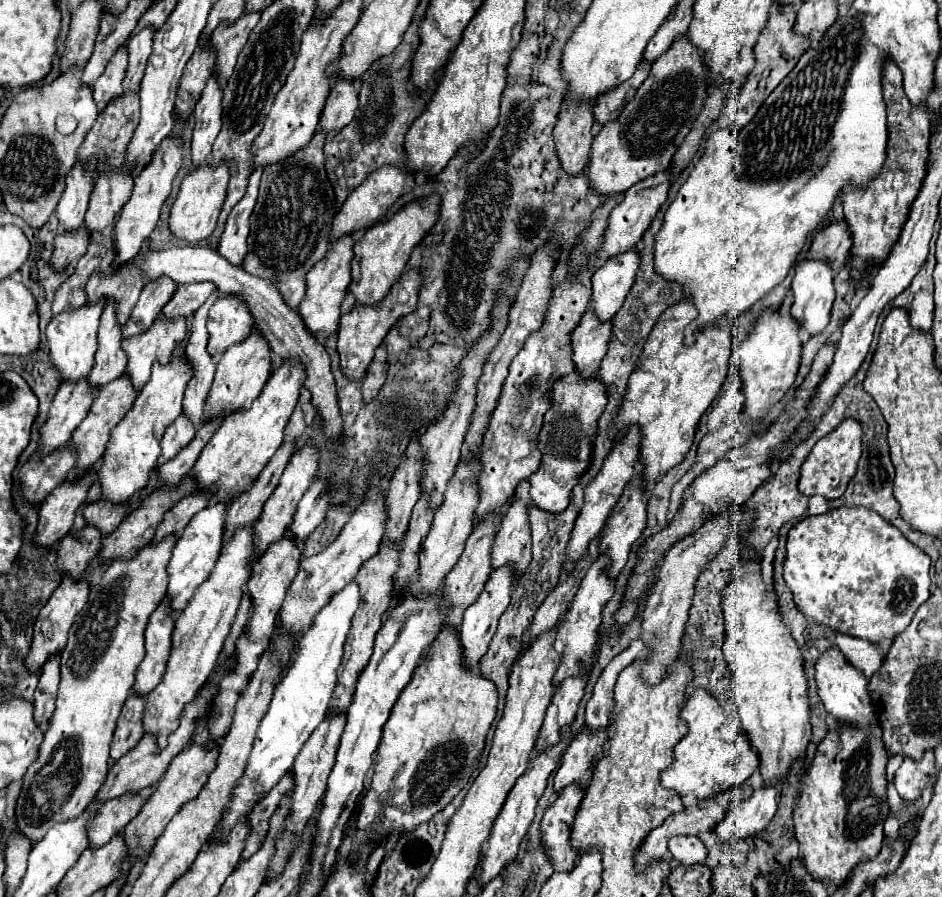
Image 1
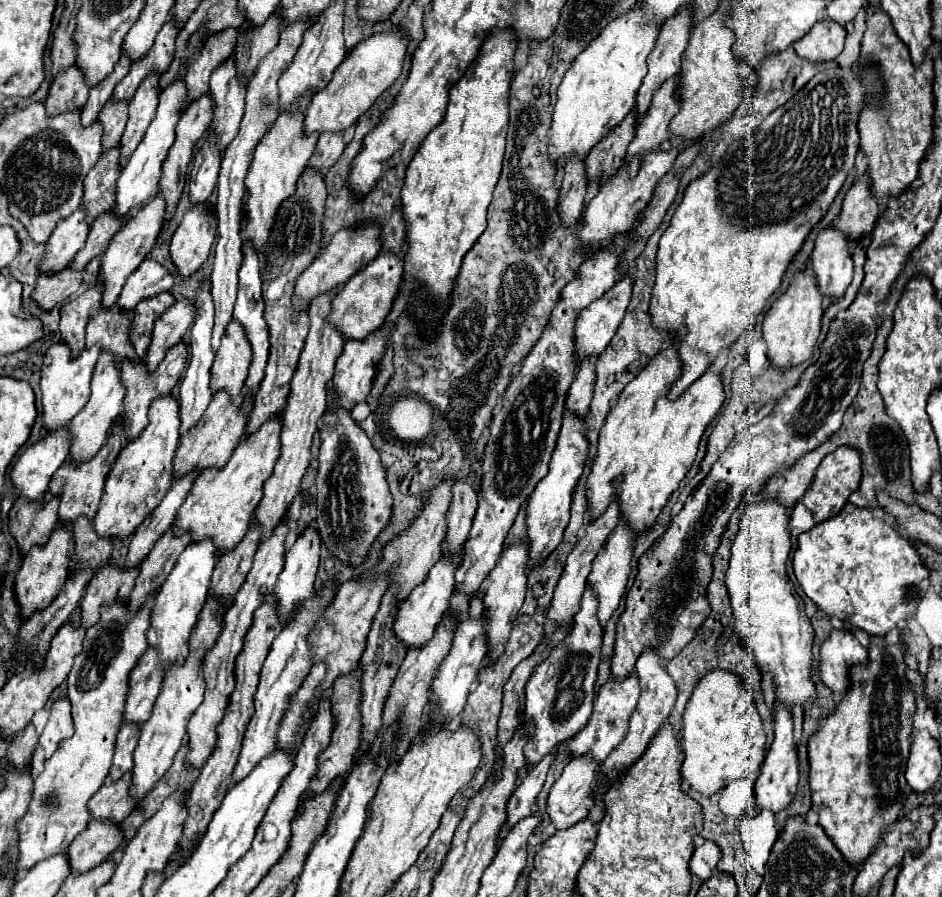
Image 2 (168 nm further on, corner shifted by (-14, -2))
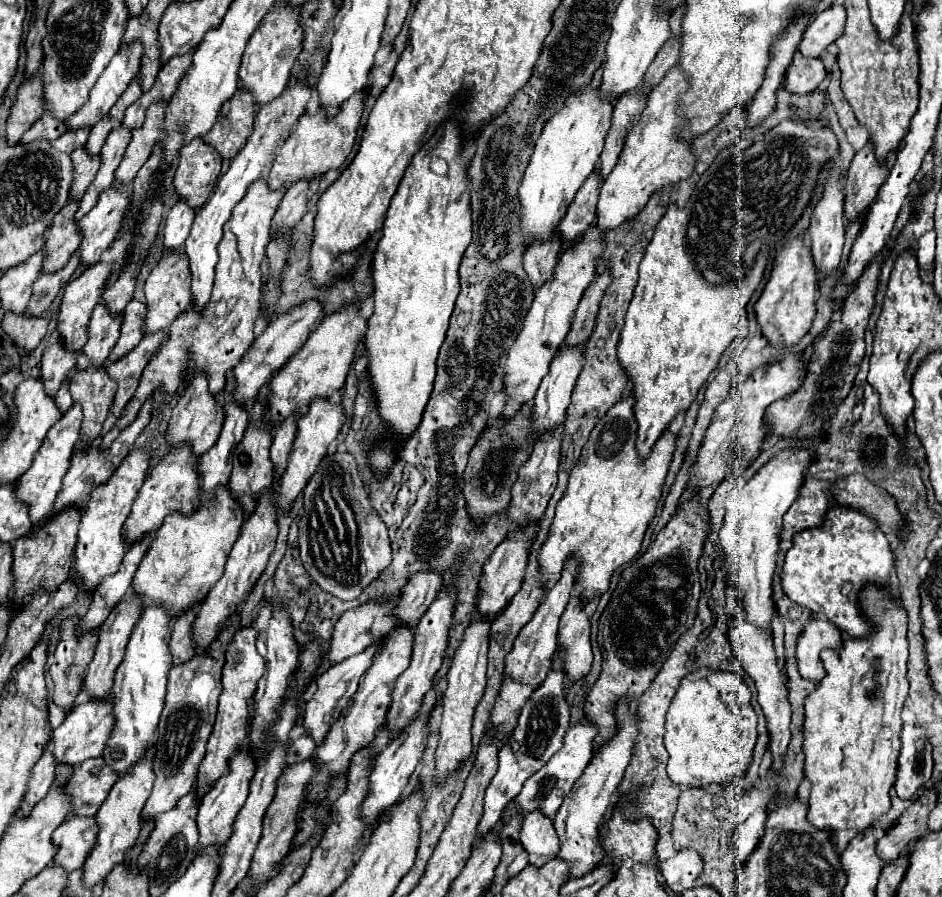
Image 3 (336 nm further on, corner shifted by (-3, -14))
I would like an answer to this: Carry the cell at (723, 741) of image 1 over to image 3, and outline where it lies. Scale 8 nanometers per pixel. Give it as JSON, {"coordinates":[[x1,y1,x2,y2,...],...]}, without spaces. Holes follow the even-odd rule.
{"coordinates":[[701,668,693,674,687,674,681,680,681,686,669,706,665,722,665,748,669,752,667,774,679,786,703,788,709,784,729,784,737,776,749,770,753,762,753,748,757,742,757,714,751,708,751,690,747,684,731,672,717,672]]}

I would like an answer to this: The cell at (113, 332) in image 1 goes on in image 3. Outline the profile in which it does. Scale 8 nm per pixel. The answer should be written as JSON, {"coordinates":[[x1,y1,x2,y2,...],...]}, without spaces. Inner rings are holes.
{"coordinates":[[73,404,63,414,63,418,59,420,59,424,55,424,47,432,47,438,43,440,43,446,39,448,39,452,37,452,31,468,23,476,19,476,17,498,29,504,29,518,31,518,33,524,37,520,43,520,53,510,57,494,61,492,61,486,63,486,63,476,67,474,67,468,71,464,71,456,73,456,75,444,79,440,79,426,81,426,81,422,83,422,83,410,79,408,79,404]]}

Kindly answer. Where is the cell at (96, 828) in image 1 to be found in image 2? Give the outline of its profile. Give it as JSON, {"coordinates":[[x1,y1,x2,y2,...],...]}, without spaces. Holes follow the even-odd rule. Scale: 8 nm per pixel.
{"coordinates":[[92,820,86,832,80,832,68,848,68,864,72,872,88,872,102,864,108,854,122,842,122,832,106,820]]}

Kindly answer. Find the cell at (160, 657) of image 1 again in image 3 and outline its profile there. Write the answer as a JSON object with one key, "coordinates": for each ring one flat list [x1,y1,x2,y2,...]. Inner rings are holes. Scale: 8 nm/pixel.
{"coordinates":[[109,696,107,700,87,700,81,706,75,706,65,722,53,732,53,754,57,758,57,762,67,762,67,764,79,764,87,758,97,758,103,754,103,748,107,746,107,738,111,738,111,728,115,726,113,720,113,712,111,712,111,704,113,704,113,696]]}

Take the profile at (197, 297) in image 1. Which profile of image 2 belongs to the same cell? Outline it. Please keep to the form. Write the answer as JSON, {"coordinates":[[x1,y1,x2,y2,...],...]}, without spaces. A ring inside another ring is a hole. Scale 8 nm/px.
{"coordinates":[[182,300,172,304,158,320,154,322,152,330,152,342,148,346,148,352,142,360,150,372,158,368,158,364,164,360,166,352,182,340,190,324,194,322,194,302,192,300]]}

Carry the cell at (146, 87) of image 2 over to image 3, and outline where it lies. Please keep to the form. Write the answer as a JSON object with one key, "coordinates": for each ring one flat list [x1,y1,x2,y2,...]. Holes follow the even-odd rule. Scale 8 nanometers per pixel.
{"coordinates":[[113,128,105,146,101,148,101,168,97,172,97,178,89,184,85,196,81,198,81,204,79,204,79,210,75,214,77,220,81,220,93,206,95,206,95,200,99,198,99,194,113,184,115,180,115,170,119,168,123,156,125,156,125,150,131,142,131,130,127,128]]}

